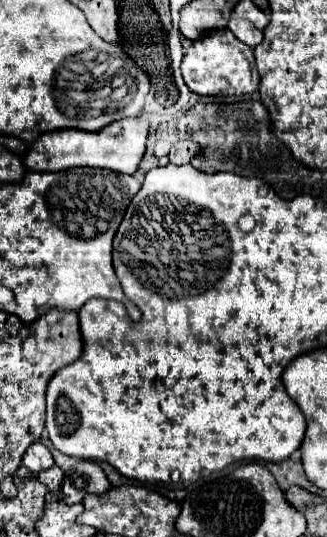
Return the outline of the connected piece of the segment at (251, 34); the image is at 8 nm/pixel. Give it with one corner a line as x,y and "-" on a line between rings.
231,17
229,19
229,29
237,35
239,41
243,41
249,47
257,47
263,41
263,31
259,31
253,23
243,21
239,17

